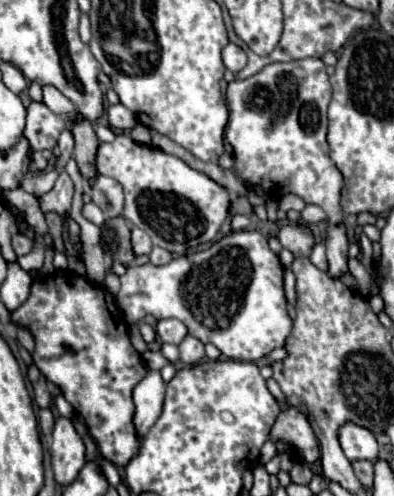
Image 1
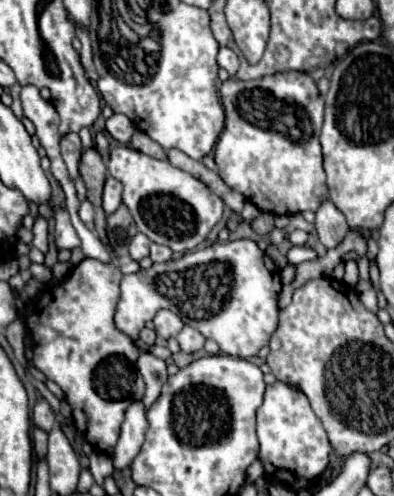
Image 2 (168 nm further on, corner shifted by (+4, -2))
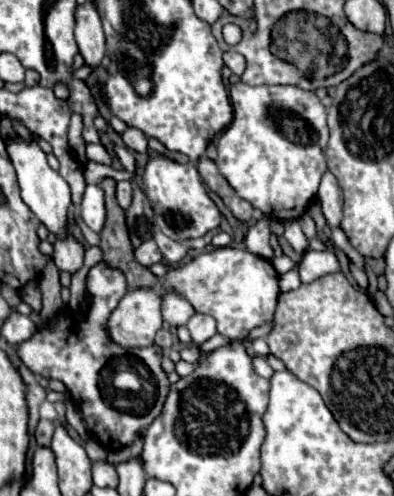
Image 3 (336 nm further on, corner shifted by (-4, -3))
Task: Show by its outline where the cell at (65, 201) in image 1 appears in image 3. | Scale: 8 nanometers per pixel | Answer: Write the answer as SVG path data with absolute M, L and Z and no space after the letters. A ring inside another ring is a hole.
M68 237L64 241L54 243L54 255L52 255L58 271L76 273L84 265L84 247L76 237Z

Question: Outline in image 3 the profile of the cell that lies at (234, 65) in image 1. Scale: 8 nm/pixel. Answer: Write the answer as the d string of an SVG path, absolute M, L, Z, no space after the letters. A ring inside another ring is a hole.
M236 51L224 53L224 63L226 63L226 67L228 67L232 73L236 73L236 75L242 75L244 69L246 69L244 57L242 57L240 53L236 53Z

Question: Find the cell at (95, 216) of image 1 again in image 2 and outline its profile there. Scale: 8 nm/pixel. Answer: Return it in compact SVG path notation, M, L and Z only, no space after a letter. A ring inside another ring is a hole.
M86 200L80 204L80 220L90 228L94 230L94 210L92 210L92 204Z

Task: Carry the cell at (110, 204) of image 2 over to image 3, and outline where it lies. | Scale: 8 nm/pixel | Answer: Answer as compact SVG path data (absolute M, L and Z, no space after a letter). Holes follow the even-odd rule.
M118 181L116 197L118 197L118 205L122 209L128 209L130 203L132 203L132 185L128 181Z

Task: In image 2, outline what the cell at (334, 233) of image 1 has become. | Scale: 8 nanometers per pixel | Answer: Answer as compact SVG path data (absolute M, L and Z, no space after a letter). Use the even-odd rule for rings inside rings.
M330 200L322 202L322 206L316 210L316 224L314 224L314 228L318 232L320 244L326 246L328 250L336 248L344 240L348 230L350 230L344 214Z

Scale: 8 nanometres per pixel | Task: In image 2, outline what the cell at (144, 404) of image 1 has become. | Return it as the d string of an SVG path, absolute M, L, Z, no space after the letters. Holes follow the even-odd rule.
M132 402L126 410L120 440L114 450L114 466L126 468L134 460L134 456L140 452L140 446L144 444L144 434L148 430L148 418L146 418L146 406L144 402Z

